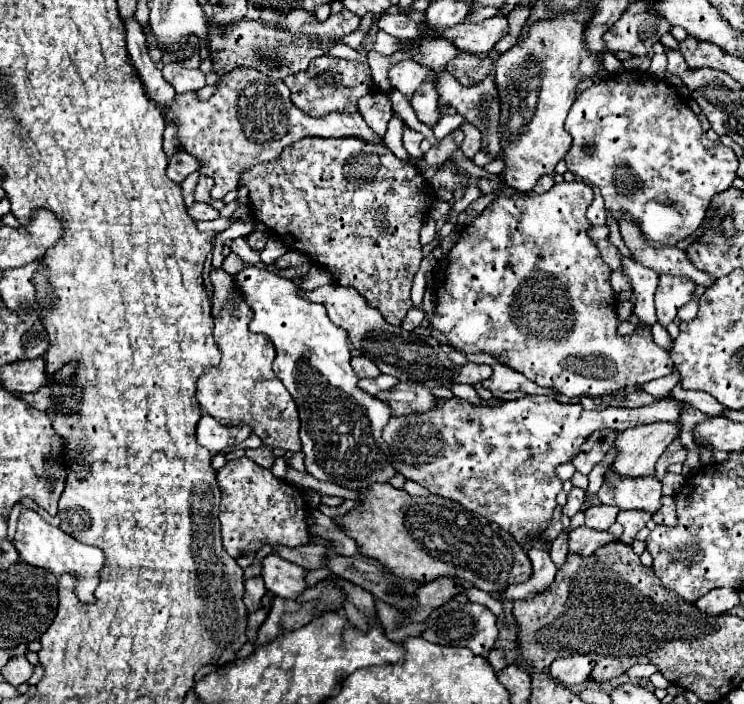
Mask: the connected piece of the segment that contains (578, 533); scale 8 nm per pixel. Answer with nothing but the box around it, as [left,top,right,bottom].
[568,526,618,556]

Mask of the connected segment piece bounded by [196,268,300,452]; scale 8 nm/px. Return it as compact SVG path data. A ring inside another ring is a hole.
M218 268L210 272L210 280L214 284L212 318L216 324L212 334L222 352L222 362L198 378L196 398L200 406L224 426L248 426L264 446L300 452L298 410L284 384L272 372L276 352L270 338L264 334L252 334L248 330L252 310L248 310L244 298L236 294L230 274Z

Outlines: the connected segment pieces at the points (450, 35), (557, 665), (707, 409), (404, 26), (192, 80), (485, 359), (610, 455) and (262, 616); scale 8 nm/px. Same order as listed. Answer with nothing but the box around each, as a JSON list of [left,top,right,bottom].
[[438,16,508,54],[550,654,596,686],[672,384,722,416],[378,12,420,40],[162,64,208,92],[463,353,552,398],[586,448,618,496],[248,592,274,642]]

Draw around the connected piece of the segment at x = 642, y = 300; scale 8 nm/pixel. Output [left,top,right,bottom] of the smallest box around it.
[622,258,658,326]

